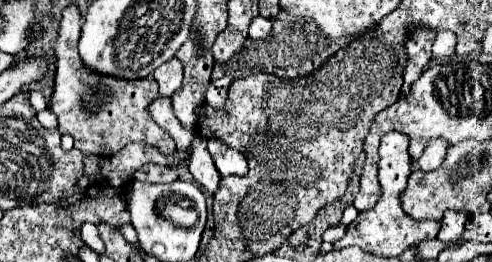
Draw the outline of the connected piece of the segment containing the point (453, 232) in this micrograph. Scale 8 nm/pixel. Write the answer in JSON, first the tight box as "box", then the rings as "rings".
{"box":[438,211,468,245],"rings":[[[448,211],[448,213],[446,213],[446,219],[442,221],[438,239],[440,239],[442,243],[446,243],[446,245],[452,245],[452,243],[460,241],[460,237],[462,237],[462,233],[464,233],[464,227],[466,227],[466,221],[468,221],[468,213]]]}

